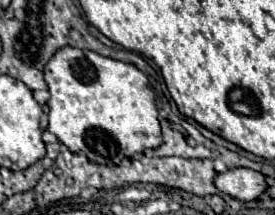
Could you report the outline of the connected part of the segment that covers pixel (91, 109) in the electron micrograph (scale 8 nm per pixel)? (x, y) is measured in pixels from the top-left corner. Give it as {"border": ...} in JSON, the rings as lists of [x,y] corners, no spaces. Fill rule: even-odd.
{"border":[[[64,46],[52,56],[44,66],[44,80],[50,90],[48,100],[48,130],[72,152],[86,156],[96,164],[120,164],[124,158],[130,158],[146,148],[158,148],[162,144],[158,110],[154,102],[154,92],[148,86],[148,78],[134,64],[112,60],[100,56],[92,50],[82,50],[74,46]]]}

